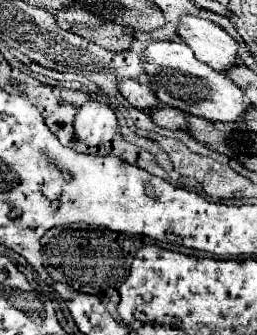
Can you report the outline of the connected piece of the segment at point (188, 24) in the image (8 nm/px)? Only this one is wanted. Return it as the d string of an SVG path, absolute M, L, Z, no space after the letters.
M187 16L179 22L181 40L195 52L201 62L207 62L213 70L227 72L237 64L239 44L217 24Z

